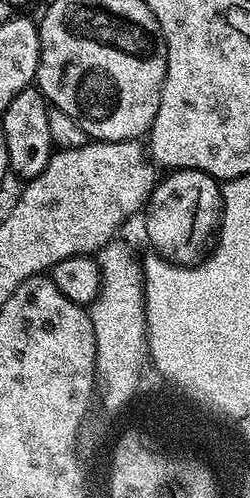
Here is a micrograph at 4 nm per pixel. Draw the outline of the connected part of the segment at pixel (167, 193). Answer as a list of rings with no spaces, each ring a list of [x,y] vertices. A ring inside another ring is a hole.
[[[180,168],[163,176],[155,183],[144,209],[149,247],[175,264],[199,263],[222,218],[219,181],[195,168]]]

